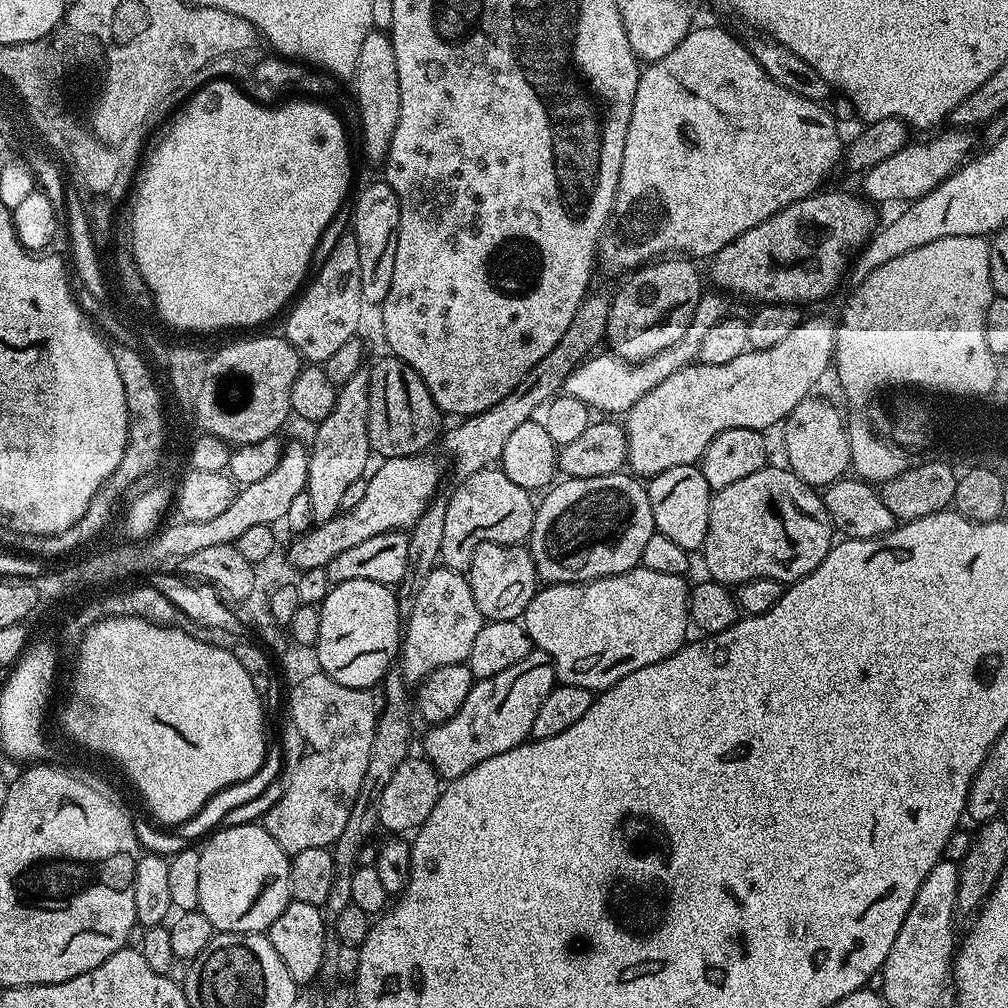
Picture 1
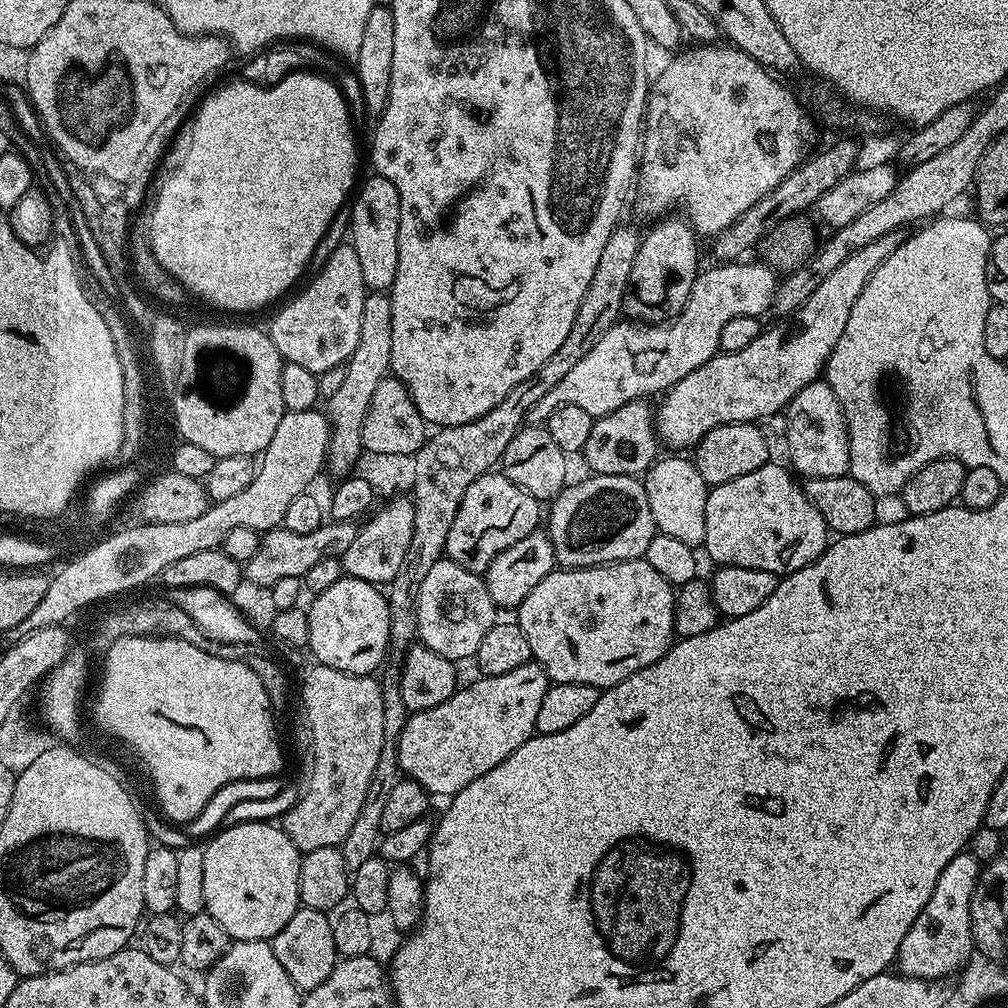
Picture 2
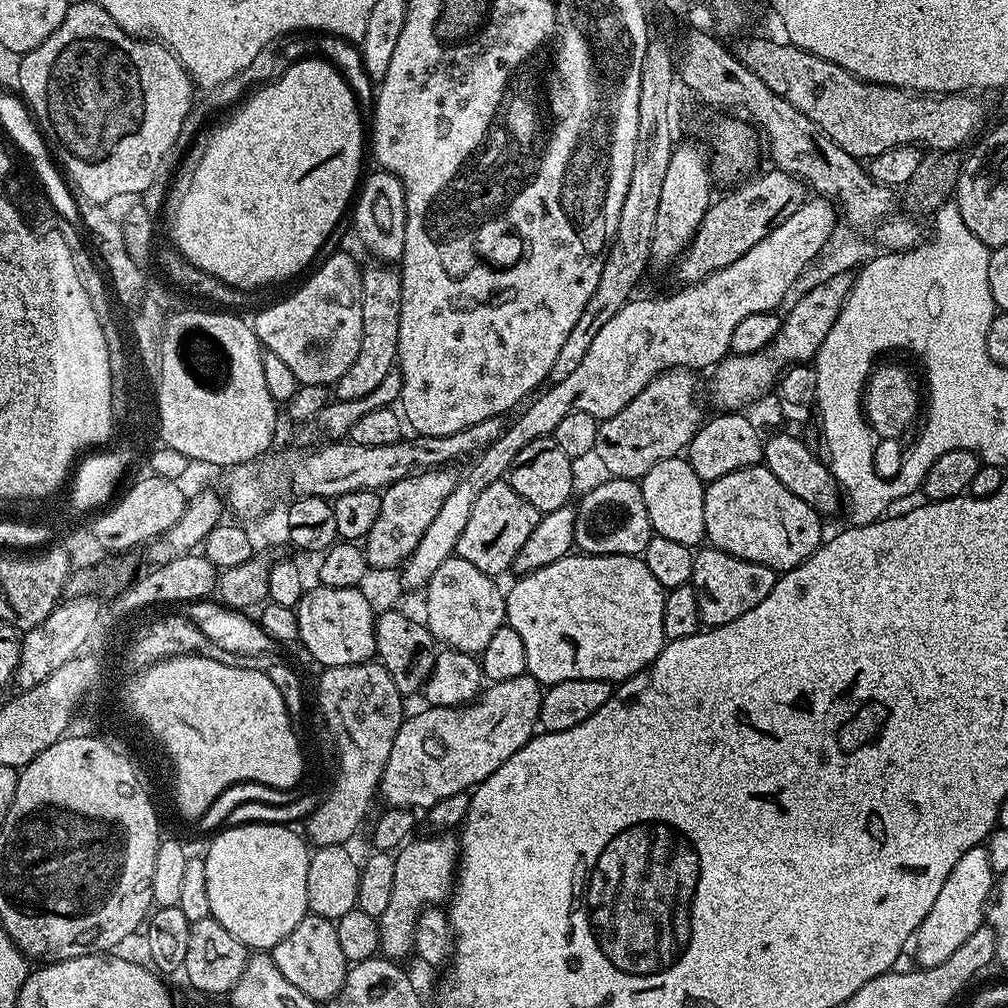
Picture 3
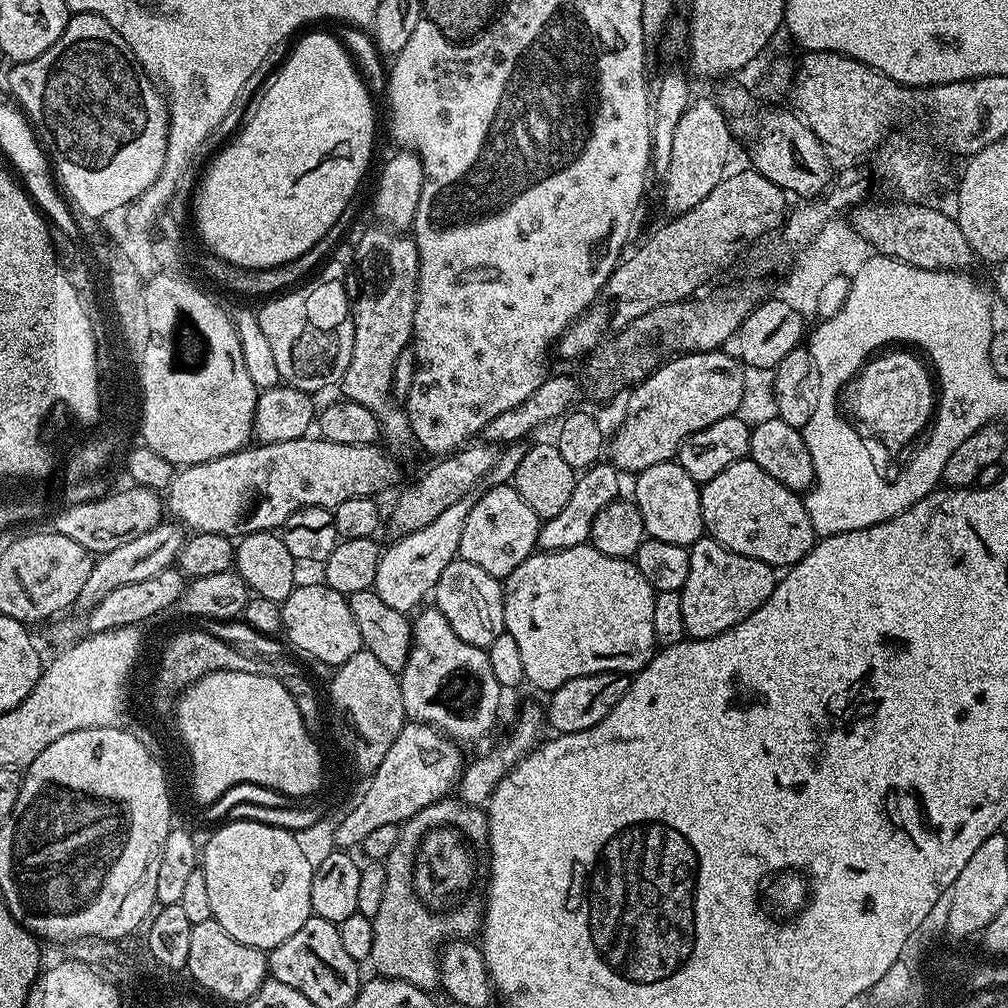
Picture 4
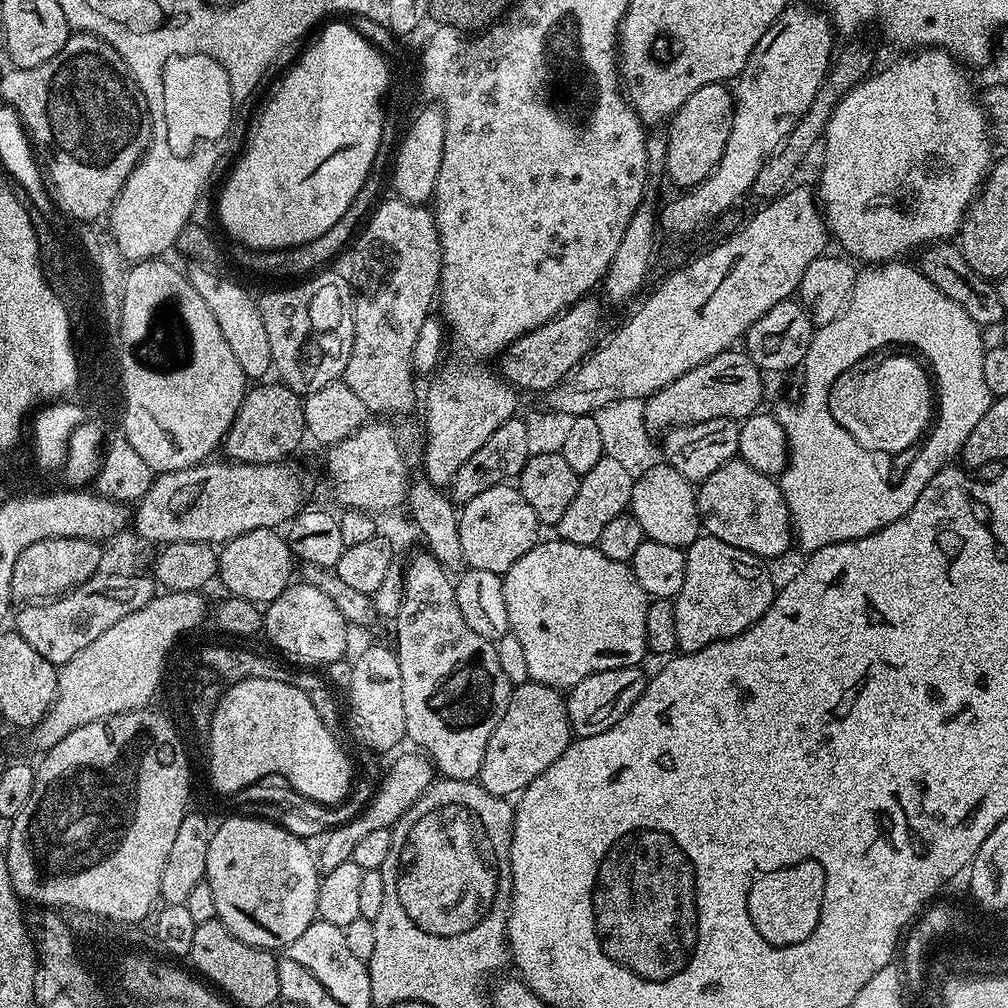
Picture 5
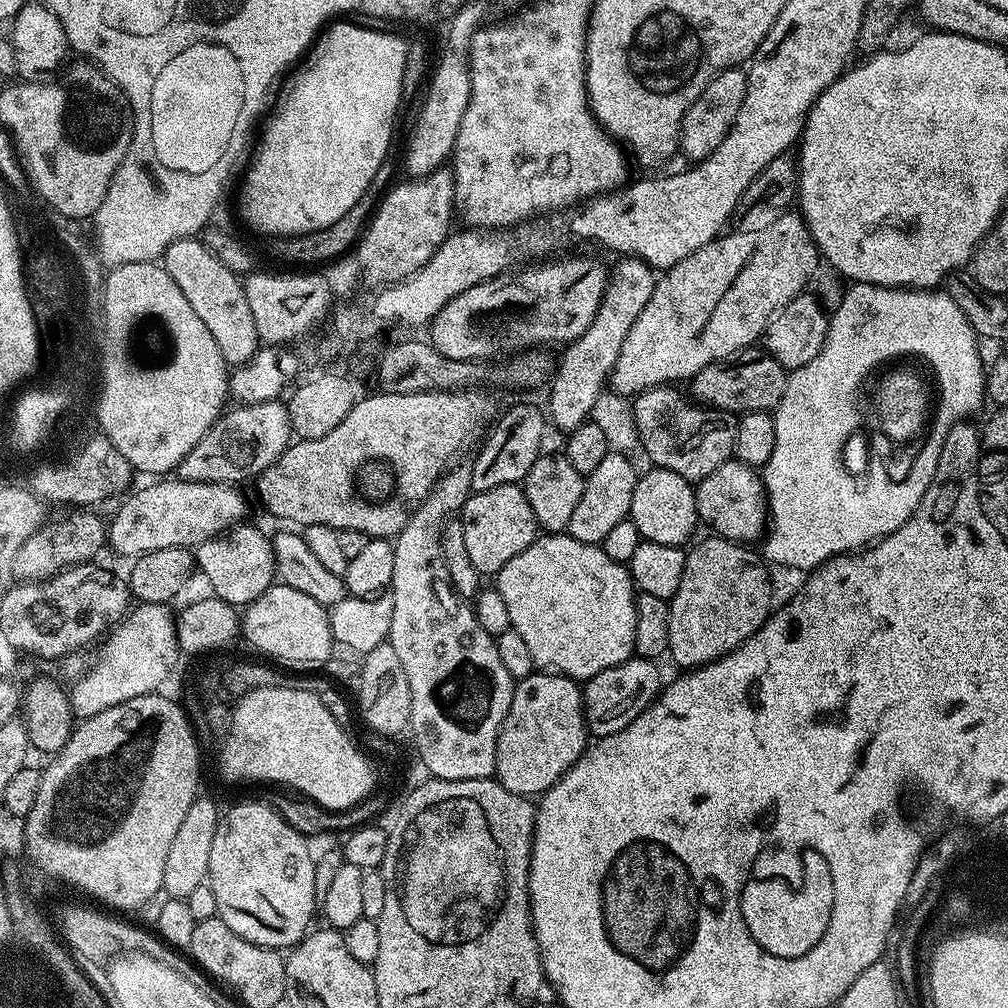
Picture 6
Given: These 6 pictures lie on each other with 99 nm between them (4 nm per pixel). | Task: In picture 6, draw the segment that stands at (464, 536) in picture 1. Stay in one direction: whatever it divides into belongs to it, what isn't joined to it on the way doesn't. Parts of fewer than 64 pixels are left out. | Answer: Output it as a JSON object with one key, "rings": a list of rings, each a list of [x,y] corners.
{"rings":[[[503,484],[485,492],[473,492],[464,503],[458,519],[466,533],[466,551],[470,554],[470,562],[474,562],[482,574],[500,572],[510,558],[522,554],[522,550],[538,538],[534,510],[530,510],[530,502],[526,502],[526,494],[520,484]]]}

